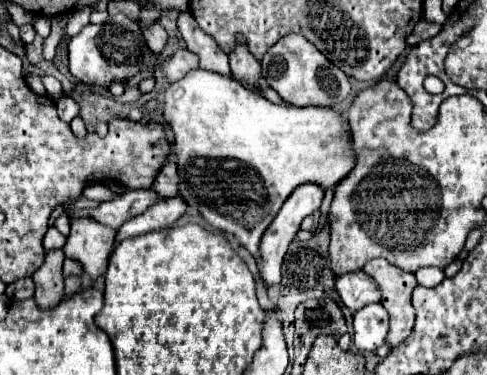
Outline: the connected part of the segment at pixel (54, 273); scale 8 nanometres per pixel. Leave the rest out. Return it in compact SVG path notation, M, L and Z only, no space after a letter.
M62 248L48 250L44 264L32 274L32 280L36 284L34 300L38 302L40 308L52 308L64 296L64 282L62 282L64 258L66 256Z

